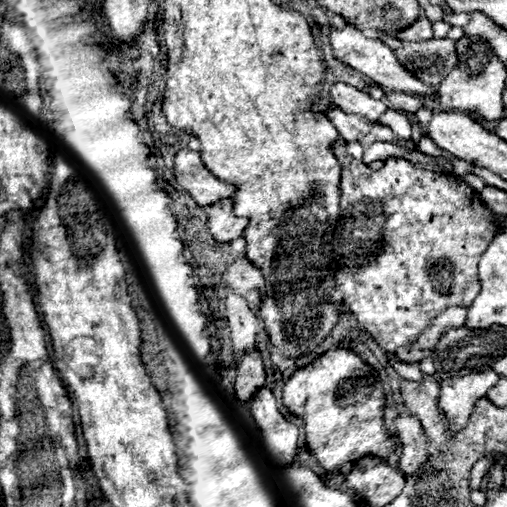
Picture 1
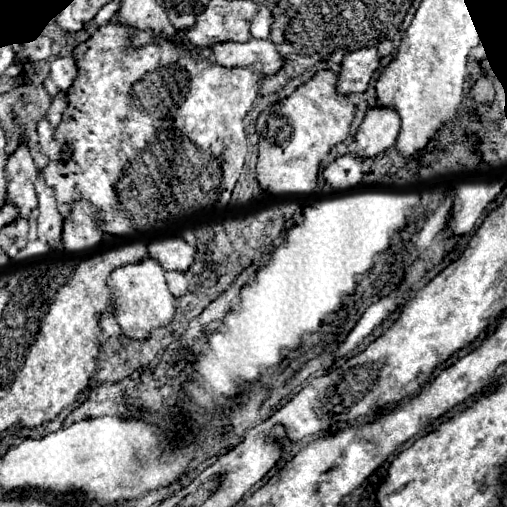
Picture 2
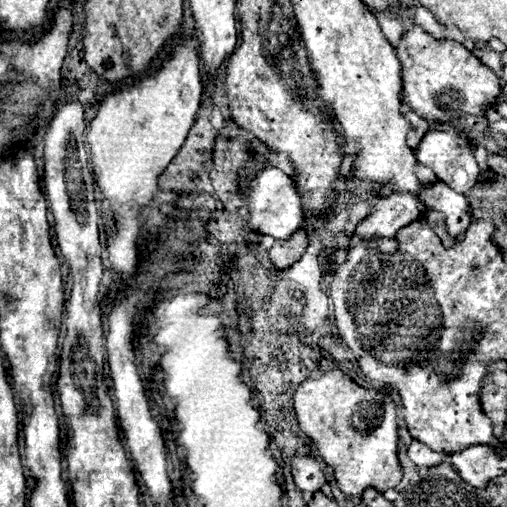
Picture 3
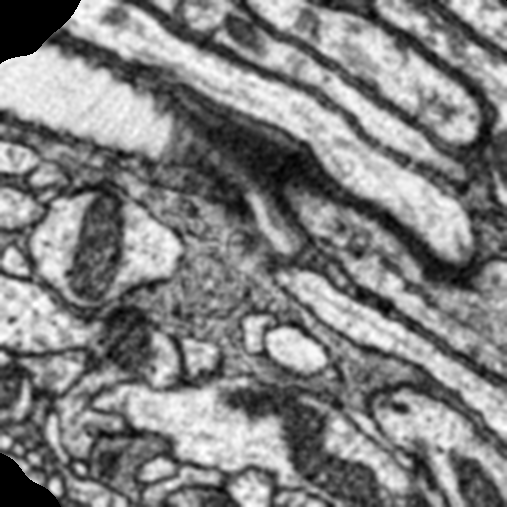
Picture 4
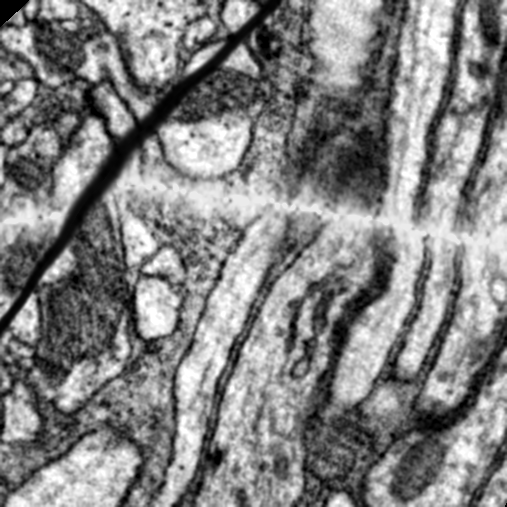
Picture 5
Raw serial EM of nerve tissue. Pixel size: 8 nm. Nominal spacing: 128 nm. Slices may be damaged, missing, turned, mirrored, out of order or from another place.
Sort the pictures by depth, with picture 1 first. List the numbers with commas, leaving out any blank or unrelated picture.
1, 2, 3, 4, 5

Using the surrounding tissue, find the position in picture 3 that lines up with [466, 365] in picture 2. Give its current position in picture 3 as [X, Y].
[45, 453]

